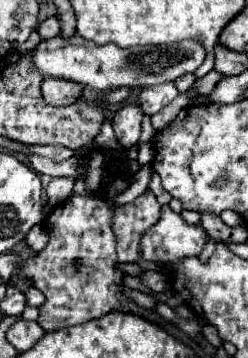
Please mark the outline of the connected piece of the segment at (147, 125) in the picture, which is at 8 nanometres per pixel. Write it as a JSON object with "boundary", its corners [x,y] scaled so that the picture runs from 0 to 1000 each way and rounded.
{"boundary":[[[585,321],[573,335],[573,372],[560,385],[556,399],[593,399],[617,388],[617,380],[629,374],[629,363],[617,358],[609,344],[609,324]]]}

